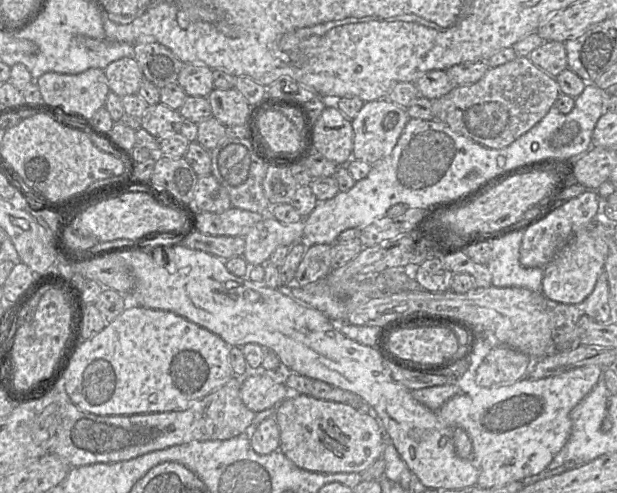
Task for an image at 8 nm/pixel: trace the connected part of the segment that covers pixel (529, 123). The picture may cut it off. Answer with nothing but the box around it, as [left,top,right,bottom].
[430,56,560,149]

